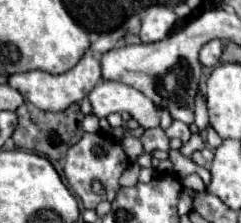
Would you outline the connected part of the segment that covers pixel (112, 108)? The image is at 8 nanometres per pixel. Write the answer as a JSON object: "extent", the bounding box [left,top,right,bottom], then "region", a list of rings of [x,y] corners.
{"extent":[87,81,157,129],"region":[[[101,81],[89,95],[87,95],[93,113],[97,117],[107,117],[111,113],[129,113],[143,129],[157,127],[157,107],[137,89],[117,83],[117,81]]]}

